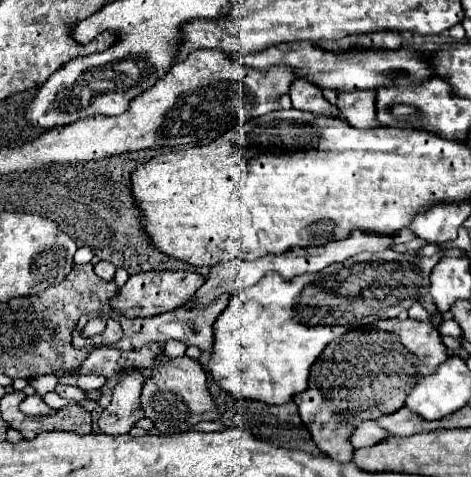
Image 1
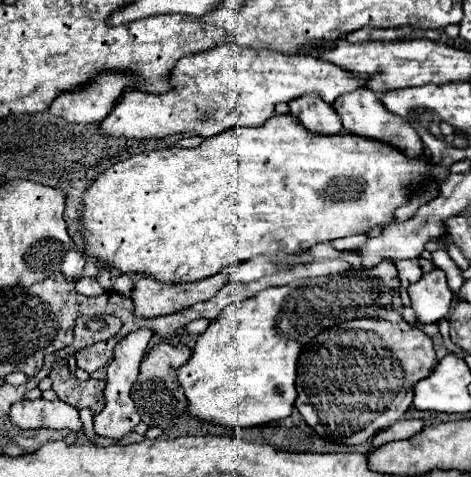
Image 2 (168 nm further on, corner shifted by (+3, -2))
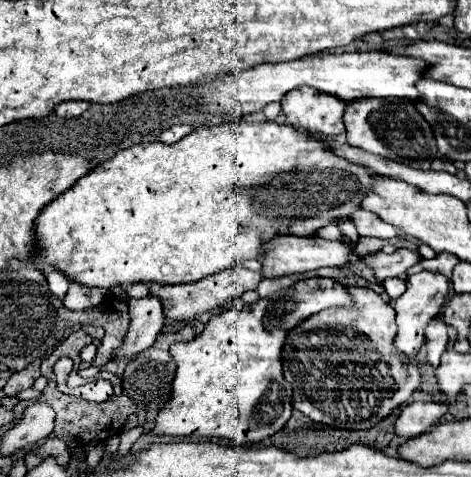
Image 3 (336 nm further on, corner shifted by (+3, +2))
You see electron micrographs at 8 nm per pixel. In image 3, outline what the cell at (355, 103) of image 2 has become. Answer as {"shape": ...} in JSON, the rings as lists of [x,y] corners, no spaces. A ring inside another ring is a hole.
{"shape":[[[355,100],[345,108],[345,136],[351,146],[363,148],[371,154],[397,160],[399,164],[429,170],[431,162],[437,158],[437,142],[429,122],[417,114],[417,108],[411,102],[389,104],[383,100]]]}

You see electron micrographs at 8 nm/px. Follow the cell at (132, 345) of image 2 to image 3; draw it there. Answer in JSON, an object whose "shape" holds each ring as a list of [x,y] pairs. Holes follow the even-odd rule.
{"shape":[[[113,286],[110,292],[115,297],[123,298],[127,300],[129,306],[129,316],[131,316],[131,326],[129,326],[129,332],[125,336],[125,342],[123,346],[117,350],[115,354],[115,360],[131,360],[133,356],[137,356],[141,350],[147,350],[157,334],[161,332],[163,324],[165,324],[165,316],[163,316],[163,304],[157,296],[149,296],[149,298],[137,298],[127,297],[125,291],[122,291],[120,286]]]}

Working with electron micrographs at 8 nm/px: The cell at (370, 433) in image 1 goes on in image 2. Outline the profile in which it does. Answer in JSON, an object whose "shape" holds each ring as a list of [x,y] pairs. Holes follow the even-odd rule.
{"shape":[[[399,420],[395,422],[391,428],[385,428],[381,432],[377,432],[371,440],[371,446],[373,448],[379,448],[387,442],[393,442],[393,440],[405,440],[405,438],[411,438],[415,436],[417,432],[423,430],[423,420]]]}

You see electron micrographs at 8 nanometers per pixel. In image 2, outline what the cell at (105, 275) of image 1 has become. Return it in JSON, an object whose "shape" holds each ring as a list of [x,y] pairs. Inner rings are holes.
{"shape":[[[81,278],[75,288],[77,288],[79,294],[85,294],[85,296],[97,296],[97,294],[105,292],[97,278]]]}

